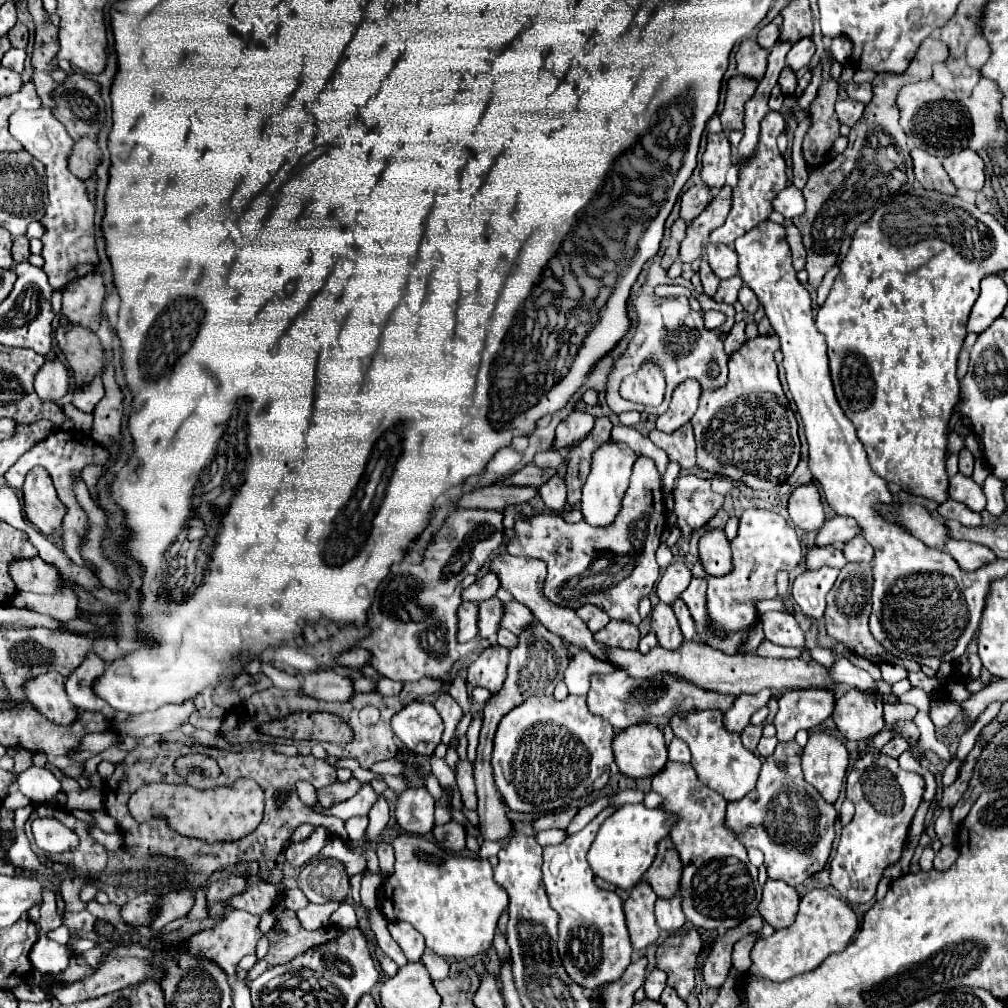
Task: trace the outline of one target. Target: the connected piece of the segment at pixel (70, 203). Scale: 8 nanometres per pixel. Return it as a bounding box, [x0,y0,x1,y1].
[9,107,99,289]

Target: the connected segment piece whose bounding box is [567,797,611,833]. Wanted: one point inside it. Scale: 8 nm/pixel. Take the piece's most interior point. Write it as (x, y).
(585, 814)

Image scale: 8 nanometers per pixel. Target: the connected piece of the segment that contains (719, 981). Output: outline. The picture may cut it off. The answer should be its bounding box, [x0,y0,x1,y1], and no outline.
[703,915,763,989]

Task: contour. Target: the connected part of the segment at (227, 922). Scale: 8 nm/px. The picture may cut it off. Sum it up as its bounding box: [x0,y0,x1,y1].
[187,909,263,977]

